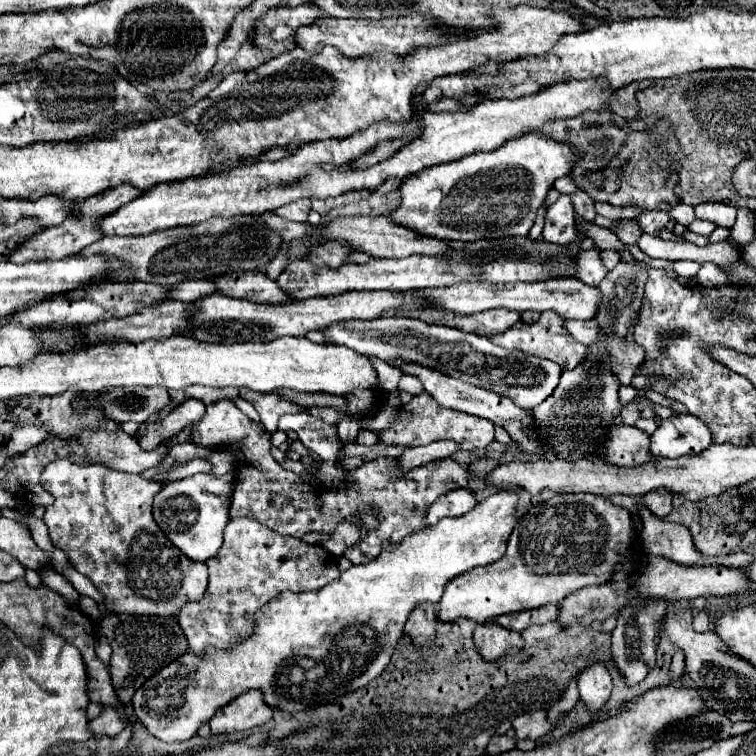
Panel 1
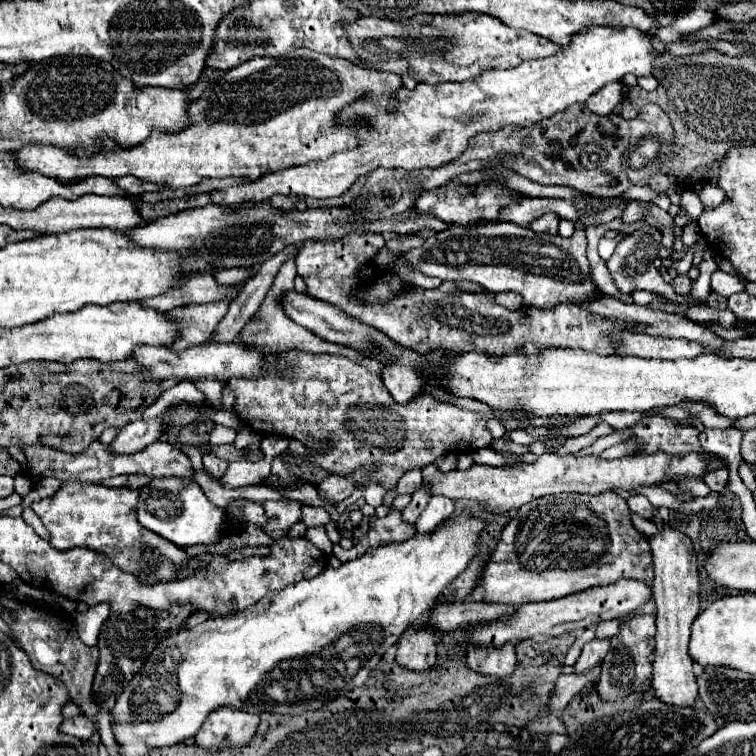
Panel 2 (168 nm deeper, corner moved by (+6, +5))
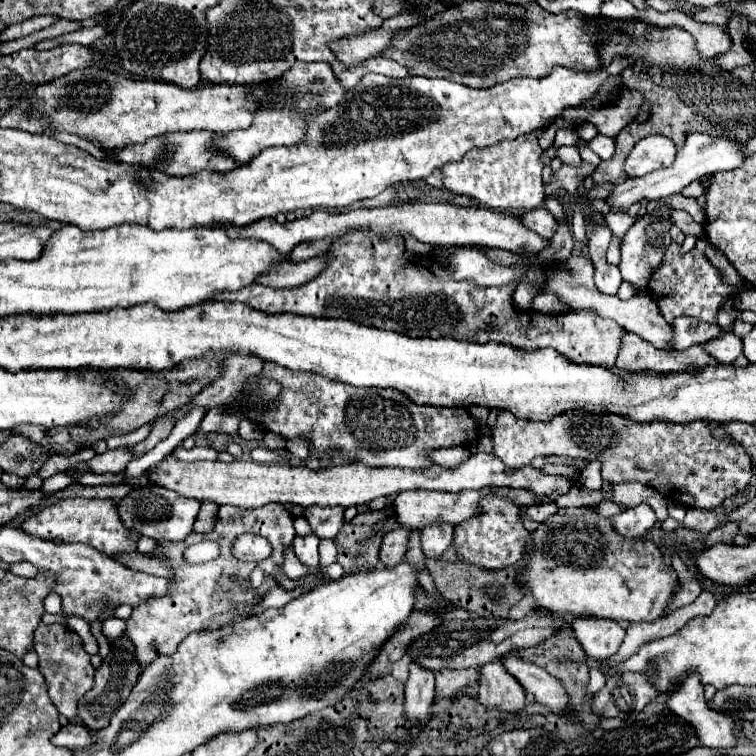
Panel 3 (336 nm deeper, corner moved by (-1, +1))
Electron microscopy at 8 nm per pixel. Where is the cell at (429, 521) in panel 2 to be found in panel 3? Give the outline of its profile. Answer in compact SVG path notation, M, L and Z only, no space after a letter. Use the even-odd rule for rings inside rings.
M436 521L422 529L422 551L428 557L440 557L454 539L454 525Z

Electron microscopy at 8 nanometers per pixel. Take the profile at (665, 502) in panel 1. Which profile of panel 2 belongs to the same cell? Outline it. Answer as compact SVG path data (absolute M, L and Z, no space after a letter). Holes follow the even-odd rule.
M633 495L633 497L629 497L629 499L627 499L627 505L629 505L629 509L631 509L633 513L637 513L639 517L651 519L651 515L653 515L653 507L651 507L651 503L649 503L643 495Z

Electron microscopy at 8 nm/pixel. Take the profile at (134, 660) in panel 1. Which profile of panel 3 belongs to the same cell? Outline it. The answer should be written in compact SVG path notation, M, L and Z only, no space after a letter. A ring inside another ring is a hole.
M126 635L116 637L112 641L110 653L104 657L102 665L96 669L94 687L80 699L78 711L80 711L82 723L90 729L104 729L110 723L110 717L116 713L116 709L120 709L120 705L128 699L132 687L138 681L138 675L140 675L140 663L136 661L134 643Z

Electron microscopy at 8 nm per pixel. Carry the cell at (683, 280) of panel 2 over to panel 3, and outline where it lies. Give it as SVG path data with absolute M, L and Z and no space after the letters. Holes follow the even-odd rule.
M674 242L666 249L664 261L660 269L654 273L648 287L650 287L650 293L656 297L660 313L664 315L668 323L672 323L674 317L680 317L680 315L716 323L716 315L718 315L722 301L734 295L734 289L720 281L718 269L714 269L700 251L692 249L690 253L682 255L681 246Z

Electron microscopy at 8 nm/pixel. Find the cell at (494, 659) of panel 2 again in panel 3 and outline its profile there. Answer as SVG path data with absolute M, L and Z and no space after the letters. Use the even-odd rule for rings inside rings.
M492 661L480 667L478 701L506 713L518 713L524 709L526 691L516 677L506 671L502 661Z

